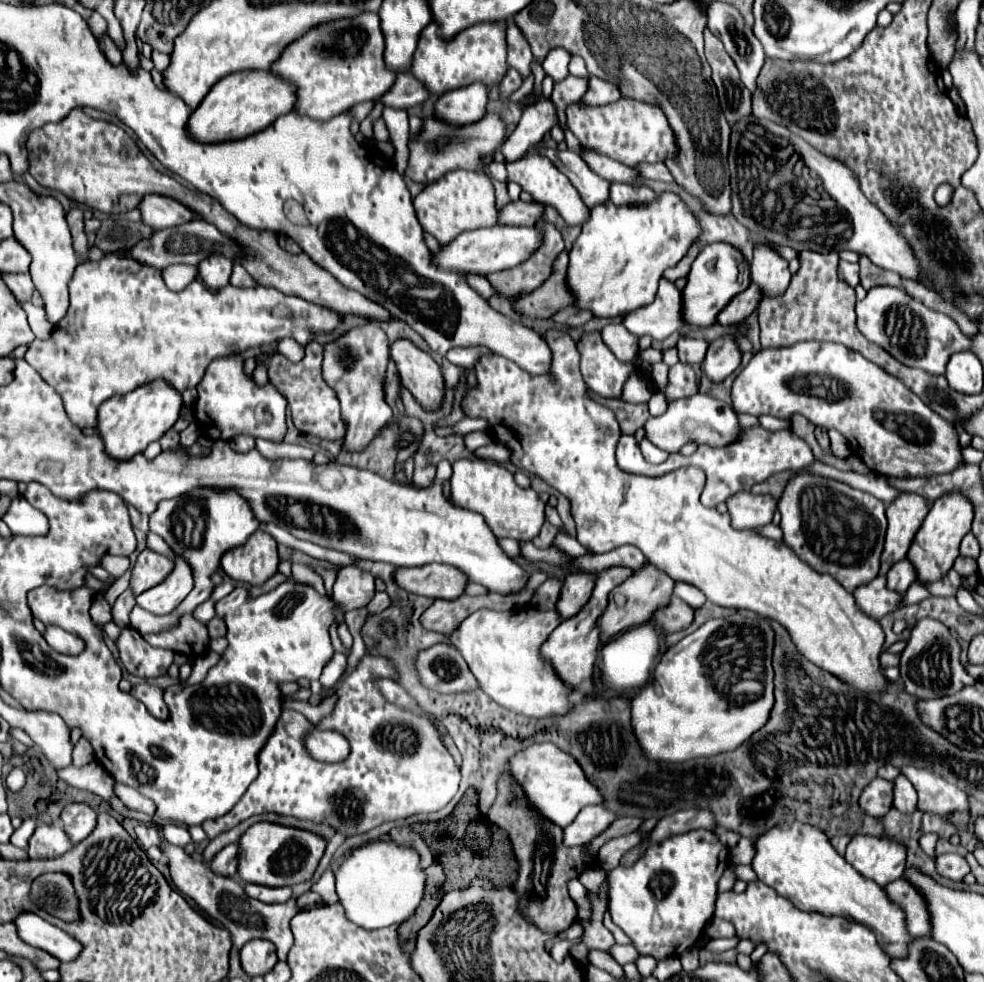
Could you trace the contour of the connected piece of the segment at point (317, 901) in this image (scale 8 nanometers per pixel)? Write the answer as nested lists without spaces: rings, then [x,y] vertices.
[[[312,891],[298,897],[298,907],[300,909],[312,909],[312,907],[318,907],[318,905],[322,905],[322,899],[320,899],[320,895],[316,895]]]

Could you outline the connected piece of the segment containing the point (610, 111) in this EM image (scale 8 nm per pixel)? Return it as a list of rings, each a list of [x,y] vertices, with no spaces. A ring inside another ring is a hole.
[[[618,99],[614,103],[602,105],[602,107],[584,107],[580,103],[574,103],[566,109],[568,127],[578,137],[578,141],[584,147],[596,149],[602,155],[608,155],[610,159],[634,167],[636,163],[658,163],[668,157],[674,157],[676,145],[674,135],[670,133],[670,125],[656,105],[646,105],[638,101],[624,101]]]

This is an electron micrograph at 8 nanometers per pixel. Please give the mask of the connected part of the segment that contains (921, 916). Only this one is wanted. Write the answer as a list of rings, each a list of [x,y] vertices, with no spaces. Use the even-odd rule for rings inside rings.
[[[896,879],[890,885],[884,887],[888,897],[902,905],[902,909],[906,909],[906,917],[908,917],[908,929],[914,937],[928,937],[930,935],[930,913],[928,913],[928,905],[926,899],[922,897],[922,893],[908,881],[908,879]]]

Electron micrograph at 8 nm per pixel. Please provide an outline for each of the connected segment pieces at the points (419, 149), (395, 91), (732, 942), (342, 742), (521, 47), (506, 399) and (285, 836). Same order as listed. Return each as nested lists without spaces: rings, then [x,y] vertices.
[[[486,113],[480,121],[470,123],[466,127],[448,125],[444,121],[438,121],[436,117],[424,117],[422,131],[408,141],[410,155],[404,175],[414,183],[430,185],[454,169],[468,169],[480,173],[484,171],[482,157],[492,157],[494,151],[502,147],[504,139],[506,139],[506,123],[496,113]]]
[[[400,73],[394,87],[380,99],[388,107],[396,109],[410,109],[414,105],[422,105],[430,97],[430,91],[412,75],[412,73]]]
[[[732,937],[732,939],[712,939],[712,941],[708,941],[706,949],[716,951],[716,953],[722,953],[722,951],[726,951],[726,949],[736,947],[738,943],[740,943],[740,937]]]
[[[315,729],[305,738],[306,751],[324,763],[338,763],[350,755],[350,743],[344,735],[330,729]]]
[[[508,21],[506,35],[508,35],[506,37],[508,39],[508,65],[516,69],[522,79],[526,79],[530,75],[530,63],[532,63],[530,45],[522,37],[522,33],[518,33],[518,27],[514,25],[514,21]]]
[[[558,329],[546,331],[544,339],[546,339],[546,343],[548,343],[548,347],[550,347],[550,351],[552,351],[550,373],[546,373],[546,375],[530,375],[528,371],[520,369],[514,361],[508,361],[508,359],[498,357],[498,355],[494,355],[494,353],[492,353],[492,355],[486,355],[486,357],[480,357],[480,359],[474,363],[474,371],[476,371],[478,383],[476,383],[476,387],[472,387],[472,389],[466,391],[466,395],[464,395],[464,399],[462,399],[462,411],[464,411],[466,417],[482,417],[482,419],[488,421],[488,431],[490,431],[494,443],[504,445],[504,447],[510,451],[510,461],[512,461],[518,469],[522,469],[522,471],[526,471],[526,473],[532,473],[532,475],[538,475],[542,481],[546,481],[548,485],[552,485],[552,487],[558,489],[564,497],[570,499],[570,503],[572,503],[572,517],[574,517],[576,529],[578,529],[578,537],[576,537],[576,539],[582,543],[582,547],[586,547],[588,553],[596,555],[596,553],[608,553],[608,551],[612,551],[612,549],[616,549],[616,547],[622,547],[622,545],[634,545],[634,547],[638,547],[638,549],[644,553],[644,557],[646,557],[650,563],[658,565],[658,569],[666,571],[672,579],[676,579],[676,581],[686,581],[686,583],[690,583],[690,585],[696,585],[696,587],[706,595],[708,601],[712,601],[712,603],[716,603],[716,605],[720,605],[720,607],[748,609],[748,611],[752,611],[752,613],[756,613],[756,615],[760,615],[760,617],[764,617],[764,619],[778,621],[778,623],[790,633],[790,637],[792,637],[796,649],[798,649],[808,661],[812,661],[812,663],[818,665],[820,669],[832,673],[834,677],[838,677],[840,681],[844,681],[848,687],[854,687],[854,689],[864,691],[864,693],[870,693],[870,695],[874,695],[874,693],[884,693],[888,679],[884,677],[882,667],[880,667],[880,661],[878,661],[880,651],[882,651],[882,645],[884,645],[884,631],[882,631],[882,627],[880,627],[878,621],[870,621],[870,617],[866,617],[864,613],[858,613],[858,607],[854,605],[852,593],[848,593],[834,577],[822,575],[822,573],[814,571],[810,565],[806,565],[804,561],[800,561],[800,559],[794,555],[794,551],[792,551],[784,541],[774,541],[774,539],[762,537],[762,535],[756,533],[756,531],[738,531],[738,529],[734,529],[734,527],[730,525],[730,517],[728,517],[728,515],[722,515],[722,513],[718,513],[716,509],[704,507],[704,505],[700,503],[700,493],[702,493],[702,489],[704,489],[704,479],[706,479],[706,477],[704,477],[704,473],[702,473],[700,469],[686,467],[686,469],[670,471],[670,473],[666,473],[666,475],[662,475],[662,477],[646,477],[646,475],[636,475],[636,473],[626,473],[626,471],[622,471],[622,469],[618,467],[616,455],[614,455],[614,453],[616,453],[618,439],[620,439],[620,435],[622,435],[622,433],[620,433],[620,427],[618,427],[618,421],[616,421],[614,413],[612,413],[608,407],[596,403],[596,401],[588,395],[588,387],[586,387],[586,383],[582,381],[582,375],[580,375],[580,369],[578,369],[580,355],[578,355],[578,349],[576,349],[576,341],[574,341],[566,331],[558,331]]]
[[[260,821],[240,837],[240,849],[242,857],[238,857],[238,875],[242,881],[262,883],[268,887],[292,887],[312,879],[318,861],[324,855],[326,839],[310,831]]]

